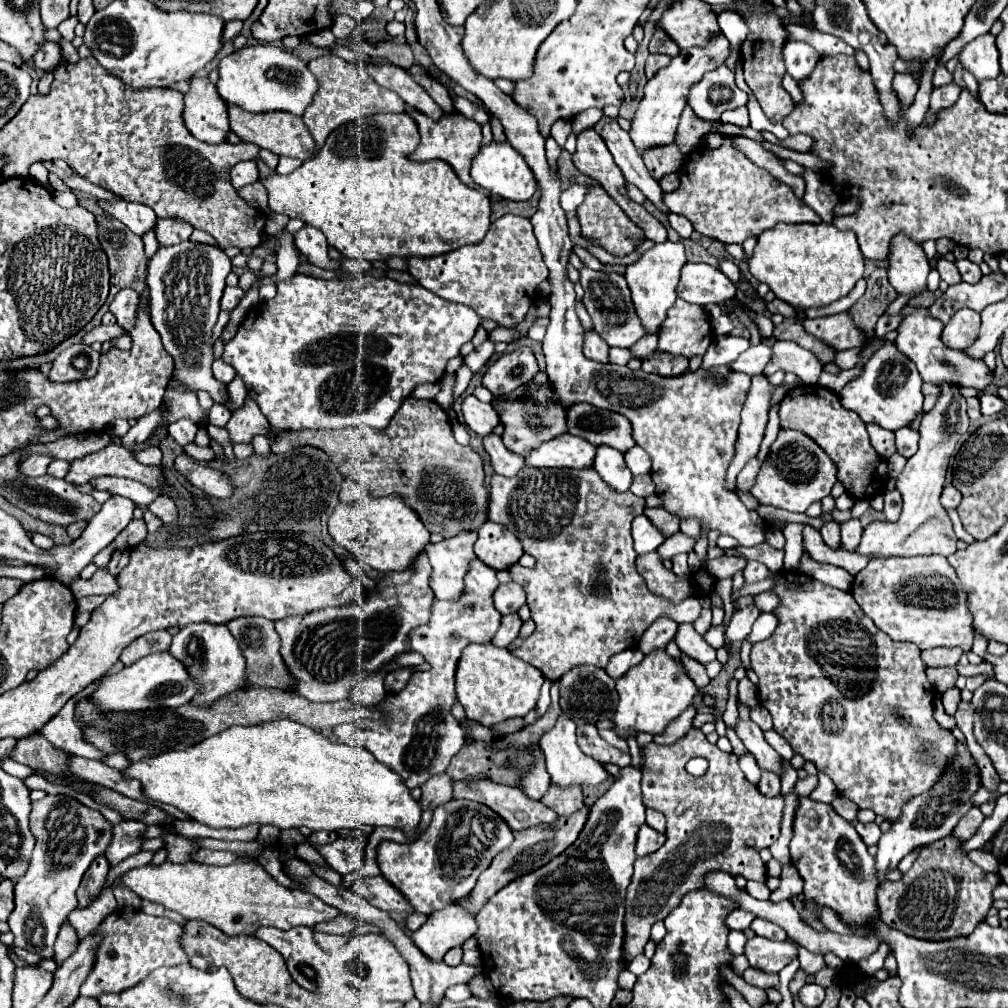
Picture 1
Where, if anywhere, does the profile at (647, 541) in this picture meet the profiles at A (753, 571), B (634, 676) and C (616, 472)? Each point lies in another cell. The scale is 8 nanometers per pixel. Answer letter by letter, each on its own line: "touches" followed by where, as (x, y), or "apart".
A: apart
B: apart
C: apart

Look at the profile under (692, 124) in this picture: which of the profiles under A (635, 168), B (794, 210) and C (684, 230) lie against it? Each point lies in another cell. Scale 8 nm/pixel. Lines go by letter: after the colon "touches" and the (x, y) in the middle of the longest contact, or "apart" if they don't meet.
A: apart
B: touches (691, 150)
C: apart

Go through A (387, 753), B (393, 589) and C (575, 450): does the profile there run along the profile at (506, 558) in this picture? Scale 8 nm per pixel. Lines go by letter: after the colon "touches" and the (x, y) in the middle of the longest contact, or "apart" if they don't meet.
A: touches (485, 564)
B: apart
C: apart

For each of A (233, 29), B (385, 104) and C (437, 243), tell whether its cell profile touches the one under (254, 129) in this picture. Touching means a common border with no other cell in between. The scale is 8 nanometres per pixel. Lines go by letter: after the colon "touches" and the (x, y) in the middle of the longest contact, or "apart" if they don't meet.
A: apart
B: touches (309, 133)
C: touches (312, 157)

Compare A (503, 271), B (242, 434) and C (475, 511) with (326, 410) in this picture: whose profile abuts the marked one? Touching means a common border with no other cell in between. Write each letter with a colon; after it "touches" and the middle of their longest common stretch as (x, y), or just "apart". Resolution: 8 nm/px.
A: touches (450, 301)
B: touches (261, 412)
C: touches (349, 426)

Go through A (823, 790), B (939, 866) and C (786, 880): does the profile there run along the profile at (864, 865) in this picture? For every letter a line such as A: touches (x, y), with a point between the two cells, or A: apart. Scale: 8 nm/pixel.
A: touches (819, 801)
B: touches (877, 902)
C: touches (799, 875)

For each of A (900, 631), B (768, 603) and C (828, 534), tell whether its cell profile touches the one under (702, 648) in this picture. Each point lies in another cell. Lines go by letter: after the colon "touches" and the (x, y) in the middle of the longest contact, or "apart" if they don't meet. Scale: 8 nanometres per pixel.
A: apart
B: apart
C: apart

